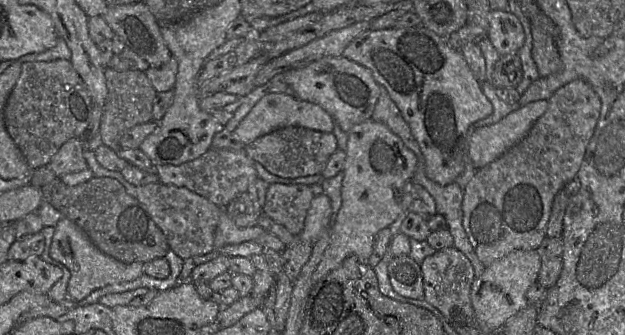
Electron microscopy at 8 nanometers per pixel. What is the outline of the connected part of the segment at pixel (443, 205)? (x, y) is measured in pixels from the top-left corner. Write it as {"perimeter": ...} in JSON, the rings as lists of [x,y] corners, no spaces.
{"perimeter":[[[423,154],[417,155],[417,166],[412,181],[424,187],[433,197],[436,213],[442,215],[453,238],[453,246],[462,252],[470,261],[474,277],[480,277],[485,267],[478,259],[462,226],[462,200],[464,190],[456,183],[440,185],[431,181],[425,174],[425,159]]]}

